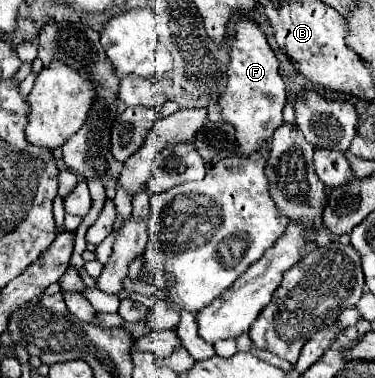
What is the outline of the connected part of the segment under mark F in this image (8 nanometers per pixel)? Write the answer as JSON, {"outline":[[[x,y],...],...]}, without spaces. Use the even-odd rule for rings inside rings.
{"outline":[[[241,16],[235,22],[235,38],[229,50],[229,66],[227,66],[227,90],[225,94],[219,98],[219,106],[221,106],[221,114],[223,118],[235,126],[237,130],[237,142],[239,142],[239,154],[253,154],[259,148],[265,146],[265,140],[269,136],[273,136],[275,128],[281,126],[281,112],[283,106],[287,102],[287,92],[285,92],[285,82],[279,74],[279,62],[275,58],[275,52],[271,50],[269,42],[267,42],[267,34],[259,28],[259,24],[255,24],[255,20]]]}

